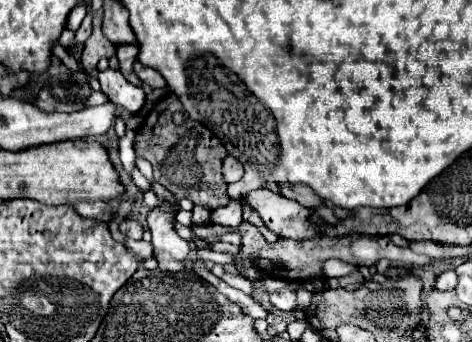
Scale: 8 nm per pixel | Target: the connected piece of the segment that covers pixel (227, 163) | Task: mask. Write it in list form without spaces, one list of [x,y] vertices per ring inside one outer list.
[[[226,157],[224,163],[222,163],[222,173],[224,173],[226,183],[236,183],[236,181],[242,179],[244,169],[242,169],[240,161],[236,161],[234,157]]]

